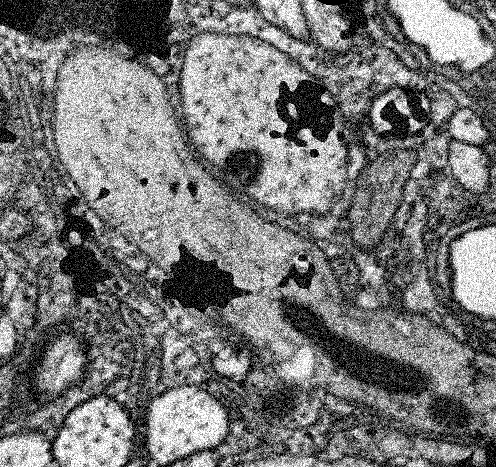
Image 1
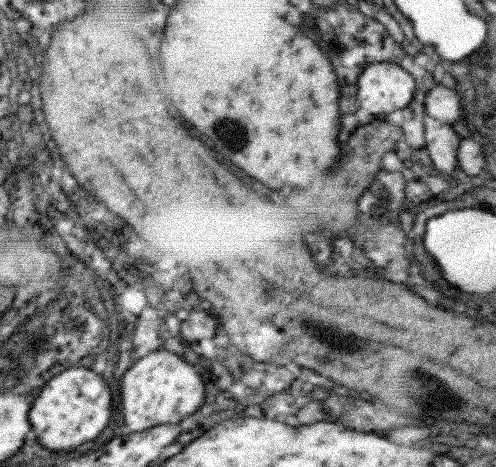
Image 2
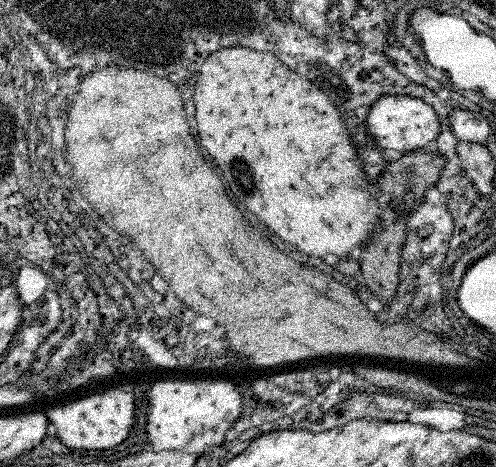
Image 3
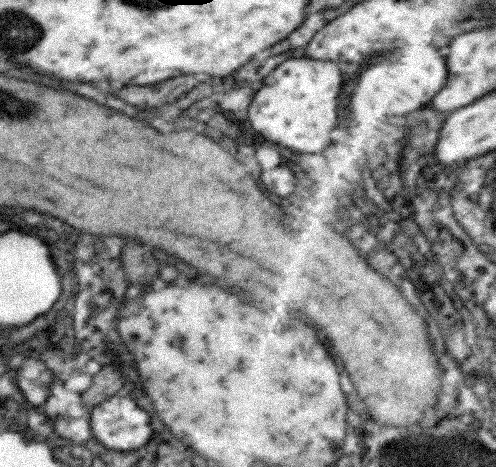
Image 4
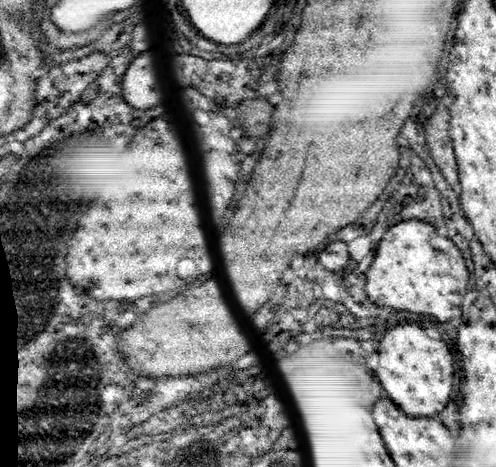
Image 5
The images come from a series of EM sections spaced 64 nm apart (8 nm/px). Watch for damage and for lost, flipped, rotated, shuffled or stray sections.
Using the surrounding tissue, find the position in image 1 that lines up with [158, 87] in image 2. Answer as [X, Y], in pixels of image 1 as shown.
[173, 124]

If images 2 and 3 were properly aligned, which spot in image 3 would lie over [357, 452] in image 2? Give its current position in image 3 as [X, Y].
[385, 447]

